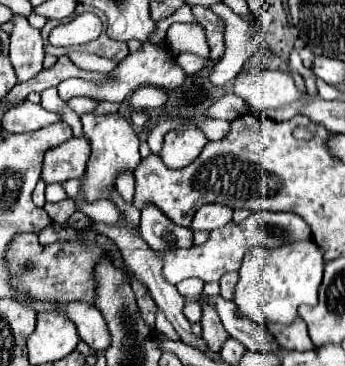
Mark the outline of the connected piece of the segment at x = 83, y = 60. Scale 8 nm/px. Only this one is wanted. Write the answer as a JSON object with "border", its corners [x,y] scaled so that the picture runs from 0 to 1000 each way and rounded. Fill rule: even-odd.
{"border":[[[200,142],[194,148],[206,158],[206,169],[252,197],[322,197],[322,186],[333,186],[339,169],[258,148],[258,142]]]}

